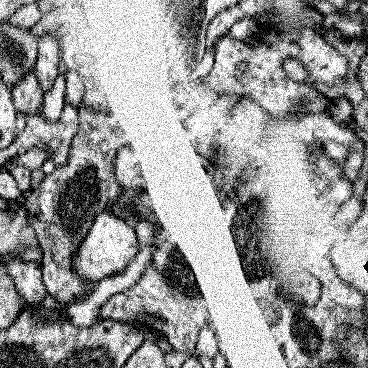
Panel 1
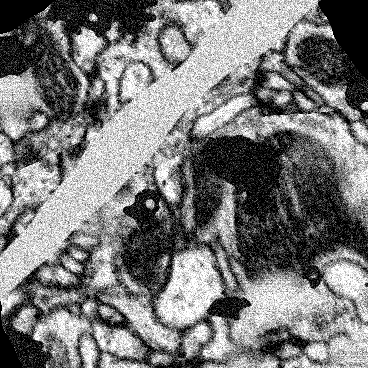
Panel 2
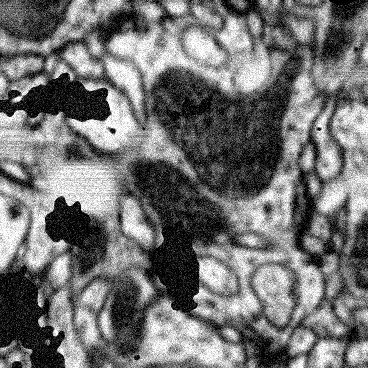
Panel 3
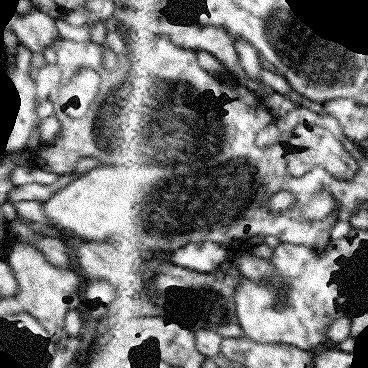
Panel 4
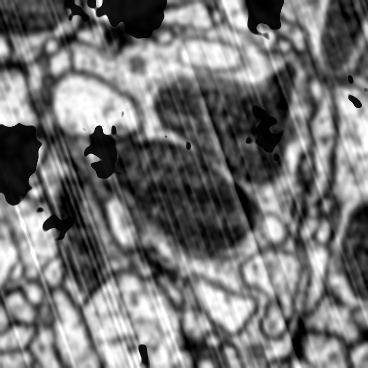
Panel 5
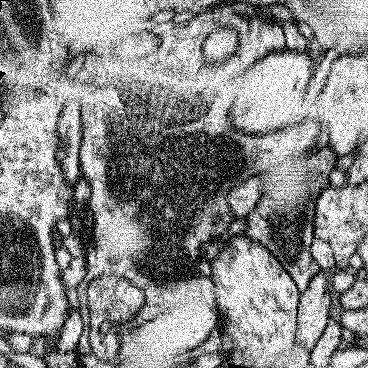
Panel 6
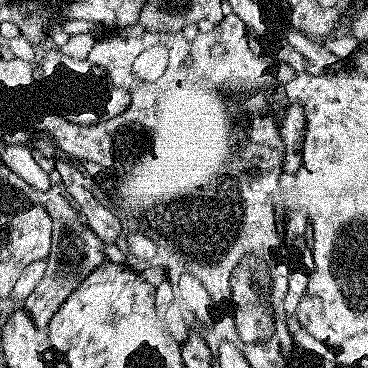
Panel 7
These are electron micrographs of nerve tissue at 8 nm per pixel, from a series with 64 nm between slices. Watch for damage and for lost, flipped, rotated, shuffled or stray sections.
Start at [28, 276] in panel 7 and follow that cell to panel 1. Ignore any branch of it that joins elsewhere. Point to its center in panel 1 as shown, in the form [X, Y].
[73, 92]

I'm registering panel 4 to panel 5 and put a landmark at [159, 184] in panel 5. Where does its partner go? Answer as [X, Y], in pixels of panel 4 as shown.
[180, 214]

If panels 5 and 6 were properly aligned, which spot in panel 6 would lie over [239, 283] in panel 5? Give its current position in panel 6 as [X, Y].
[146, 309]

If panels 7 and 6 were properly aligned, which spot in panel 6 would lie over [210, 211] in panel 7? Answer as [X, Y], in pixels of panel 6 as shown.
[160, 236]

